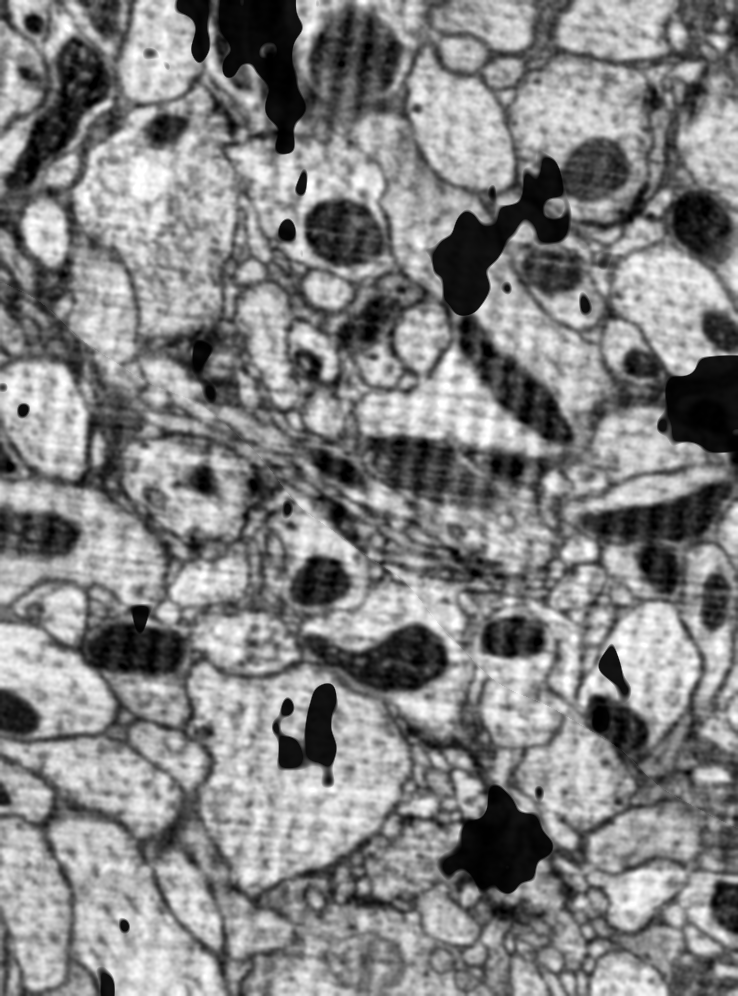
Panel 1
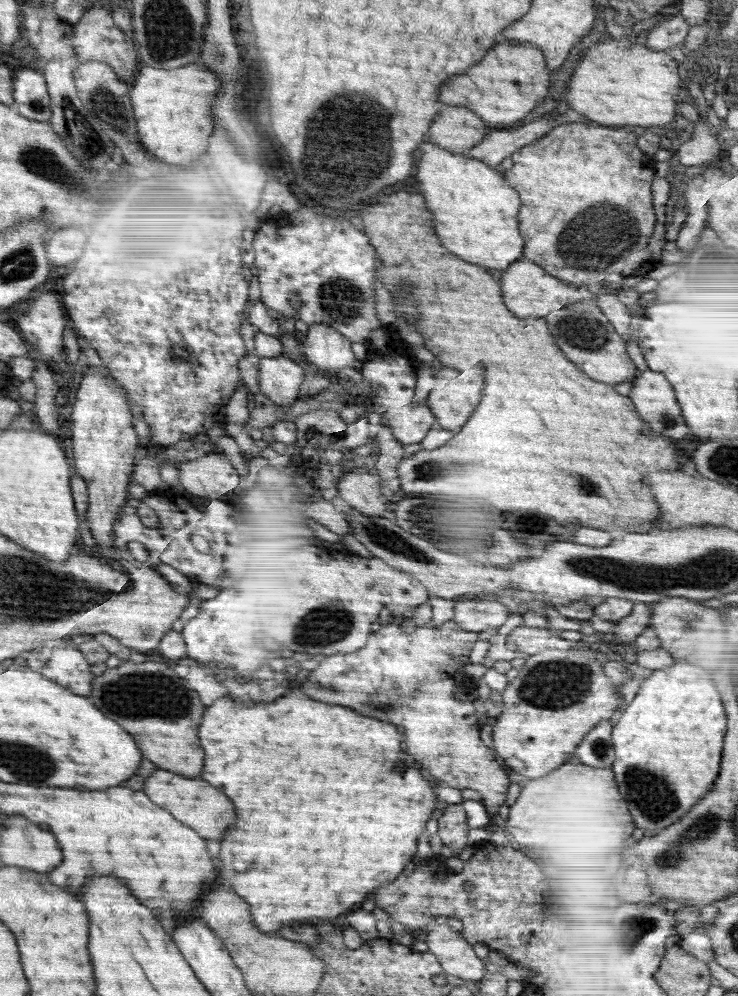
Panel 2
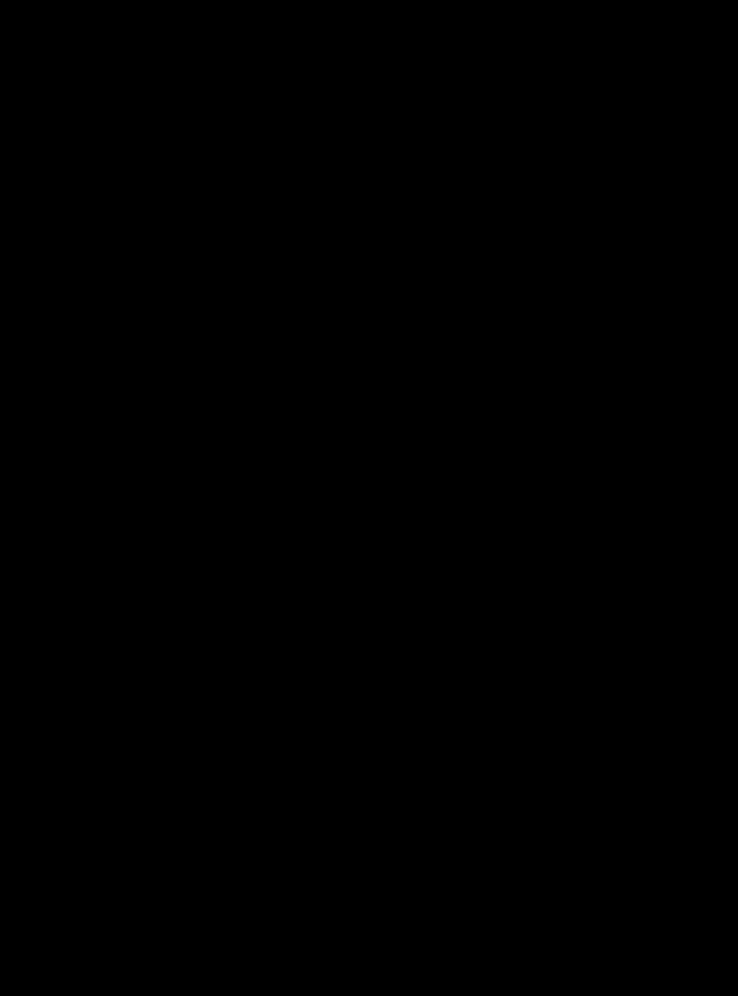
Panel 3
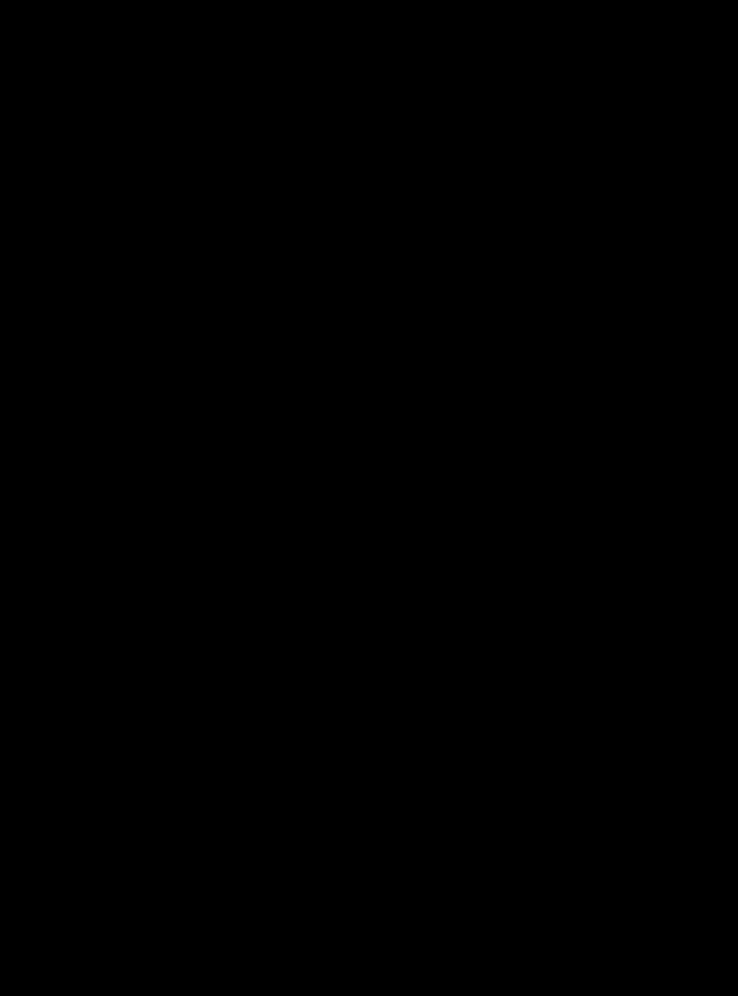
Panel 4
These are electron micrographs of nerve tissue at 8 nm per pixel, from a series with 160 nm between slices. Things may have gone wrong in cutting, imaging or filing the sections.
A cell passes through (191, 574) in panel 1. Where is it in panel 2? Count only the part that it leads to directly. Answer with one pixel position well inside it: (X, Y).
(222, 636)

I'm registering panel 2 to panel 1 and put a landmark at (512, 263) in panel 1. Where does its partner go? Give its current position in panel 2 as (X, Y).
(513, 327)

